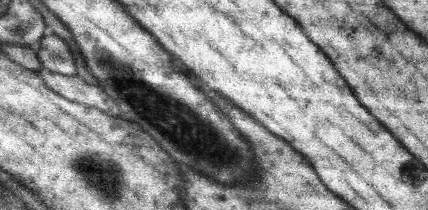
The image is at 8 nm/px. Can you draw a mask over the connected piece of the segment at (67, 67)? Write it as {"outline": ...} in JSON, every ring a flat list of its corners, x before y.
{"outline":[[48,33,37,46,37,57,40,64,51,72,58,72,65,76,75,76,75,67,71,50,66,43,59,37]]}

